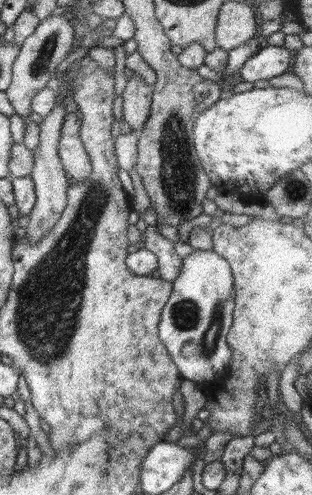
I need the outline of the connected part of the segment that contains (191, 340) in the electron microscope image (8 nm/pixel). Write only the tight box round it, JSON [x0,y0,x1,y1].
[158,249,235,386]

